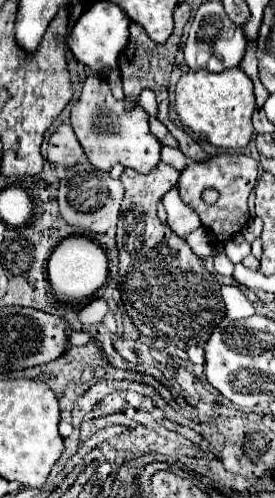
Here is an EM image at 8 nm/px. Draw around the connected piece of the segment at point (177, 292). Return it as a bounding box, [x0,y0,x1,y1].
[117,162,225,348]

